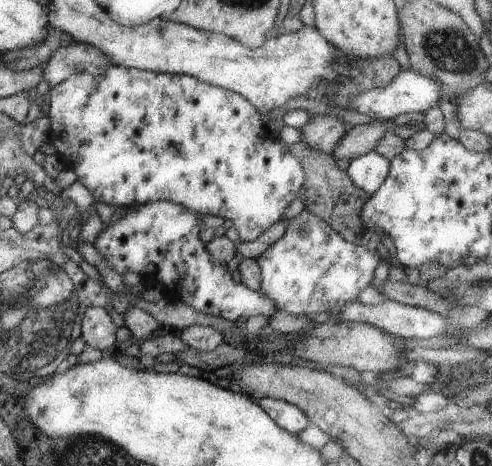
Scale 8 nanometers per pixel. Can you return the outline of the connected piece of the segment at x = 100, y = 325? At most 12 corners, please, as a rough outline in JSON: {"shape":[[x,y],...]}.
{"shape":[[89,307],[80,336],[87,346],[107,350],[117,327],[105,308]]}

